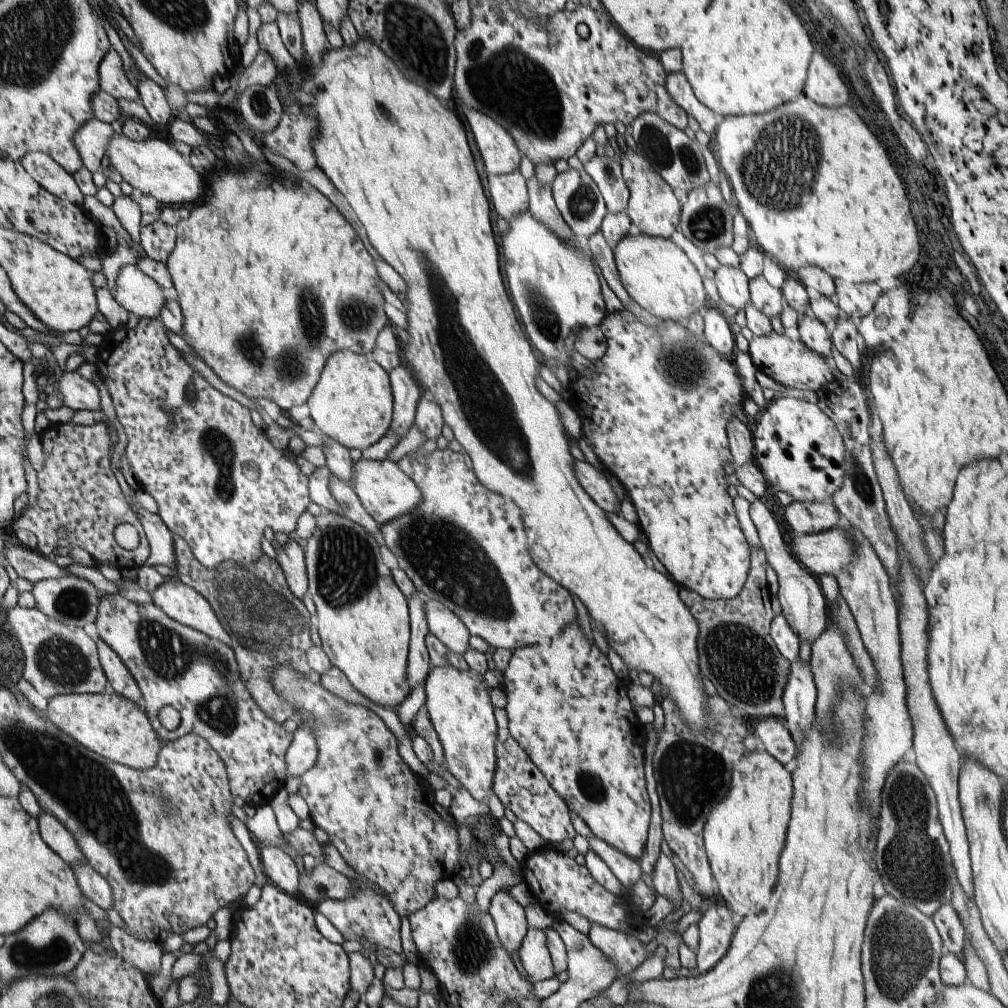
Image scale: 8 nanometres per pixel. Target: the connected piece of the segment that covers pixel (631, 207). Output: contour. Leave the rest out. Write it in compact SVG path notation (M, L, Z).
M626 150L621 154L621 172L629 191L628 208L625 210L636 231L652 236L652 238L671 238L676 230L680 230L680 214L682 208L678 198L664 178L652 170L652 166L634 150Z

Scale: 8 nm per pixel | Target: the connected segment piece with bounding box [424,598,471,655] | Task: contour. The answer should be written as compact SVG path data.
M426 598L424 610L430 633L434 634L448 650L464 655L469 650L471 636L464 622L442 602L433 599Z

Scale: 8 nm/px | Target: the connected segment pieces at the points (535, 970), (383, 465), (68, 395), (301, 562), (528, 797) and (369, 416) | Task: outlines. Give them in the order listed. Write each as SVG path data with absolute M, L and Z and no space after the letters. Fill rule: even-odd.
M527 927L527 934L518 950L520 962L532 984L556 976L553 970L546 932Z
M361 458L355 462L352 488L366 512L380 525L386 525L386 522L392 522L394 518L400 518L406 512L412 512L421 498L414 480L397 463L389 459L378 461Z
M59 371L55 390L63 395L64 406L72 411L101 411L98 388L92 381L82 378L78 372Z
M292 537L289 538L286 545L280 548L276 551L276 556L277 562L281 564L282 571L285 574L286 584L296 598L304 598L309 589L305 554L300 544Z
M495 708L498 726L496 738L496 772L492 789L502 801L504 809L509 808L519 820L530 826L548 844L557 845L562 840L574 840L577 833L571 822L571 811L558 792L552 788L544 774L532 763L519 743L512 738L508 729L508 718L502 708Z
M350 350L334 352L307 403L315 427L348 449L362 451L373 446L386 436L391 426L393 395L389 374L371 355L354 354Z

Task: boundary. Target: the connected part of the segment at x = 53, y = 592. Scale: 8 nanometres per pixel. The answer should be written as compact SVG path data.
M75 575L60 576L60 578L34 583L34 589L31 593L36 600L36 609L40 610L42 614L46 614L62 624L82 628L95 623L98 615L98 604L100 604L100 598L103 598L100 590L94 584Z

